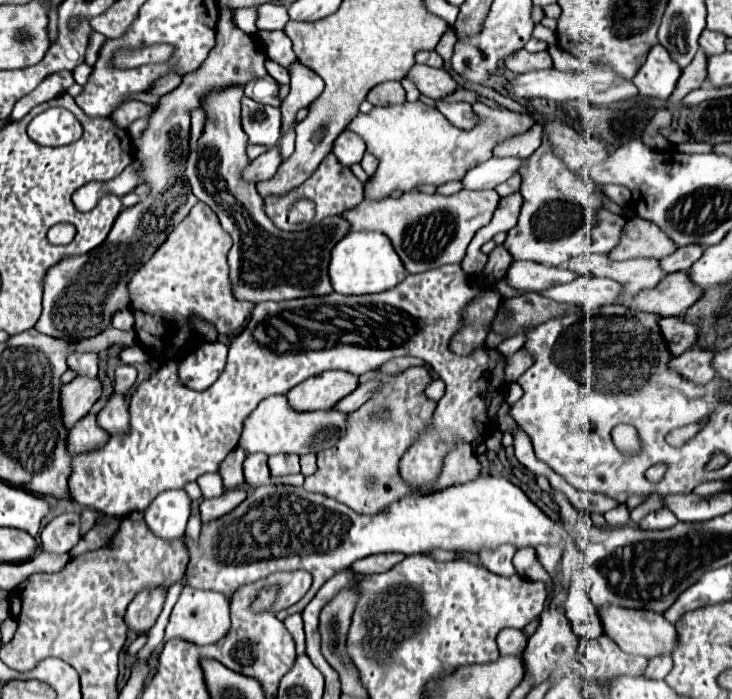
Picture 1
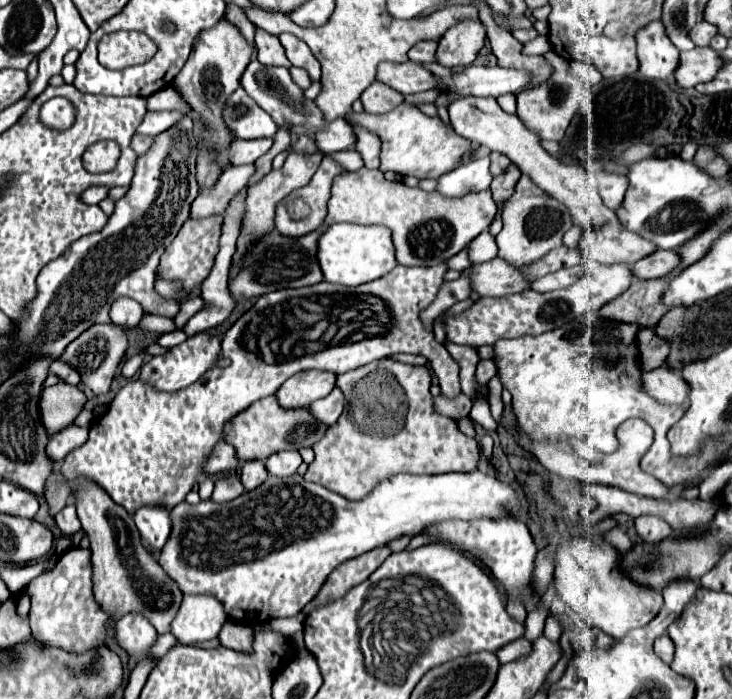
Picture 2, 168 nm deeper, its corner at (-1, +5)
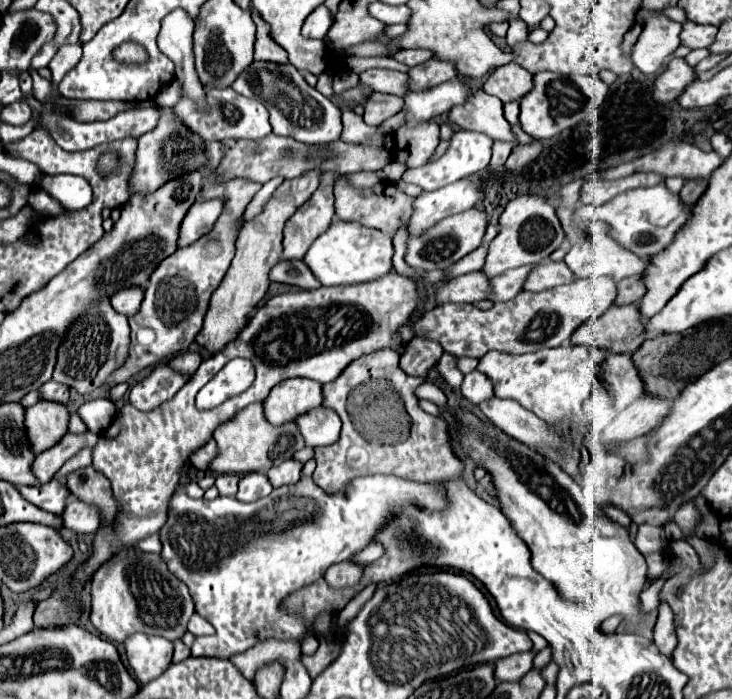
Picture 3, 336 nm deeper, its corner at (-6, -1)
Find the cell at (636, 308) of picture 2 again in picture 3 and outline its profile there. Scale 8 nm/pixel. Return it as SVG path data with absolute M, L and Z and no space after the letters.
M614 304L600 318L584 322L572 334L570 342L572 344L590 344L590 346L596 346L596 348L608 348L610 352L618 354L618 352L636 352L640 348L640 344L644 342L644 334L646 334L646 322L642 320L638 306L636 304L624 304L624 306Z

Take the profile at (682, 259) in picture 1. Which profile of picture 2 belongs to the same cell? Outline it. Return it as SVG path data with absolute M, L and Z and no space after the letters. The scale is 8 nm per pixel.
M655 250L647 258L641 258L639 262L631 264L631 274L639 280L653 280L667 276L675 266L679 264L679 254L669 250Z

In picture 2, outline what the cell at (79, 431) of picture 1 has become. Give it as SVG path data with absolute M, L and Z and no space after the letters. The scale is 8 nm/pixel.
M71 424L65 430L53 434L51 442L47 444L47 458L51 458L51 462L55 462L55 464L63 462L63 458L71 450L75 450L81 444L87 442L87 434L89 434L87 428L81 428L81 426L75 426L75 424Z

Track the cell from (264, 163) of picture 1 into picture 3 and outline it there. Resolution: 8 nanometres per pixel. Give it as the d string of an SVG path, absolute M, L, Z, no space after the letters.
M222 198L196 202L188 210L188 216L184 218L184 224L180 228L180 246L188 246L188 244L196 242L198 238L206 236L214 228L214 224L222 212L224 212Z

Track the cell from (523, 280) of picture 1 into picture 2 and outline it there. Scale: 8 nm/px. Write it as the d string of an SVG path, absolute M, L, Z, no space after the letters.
M501 258L469 266L469 278L471 278L471 294L477 298L517 294L527 290L531 284L521 276L517 266L511 266Z

